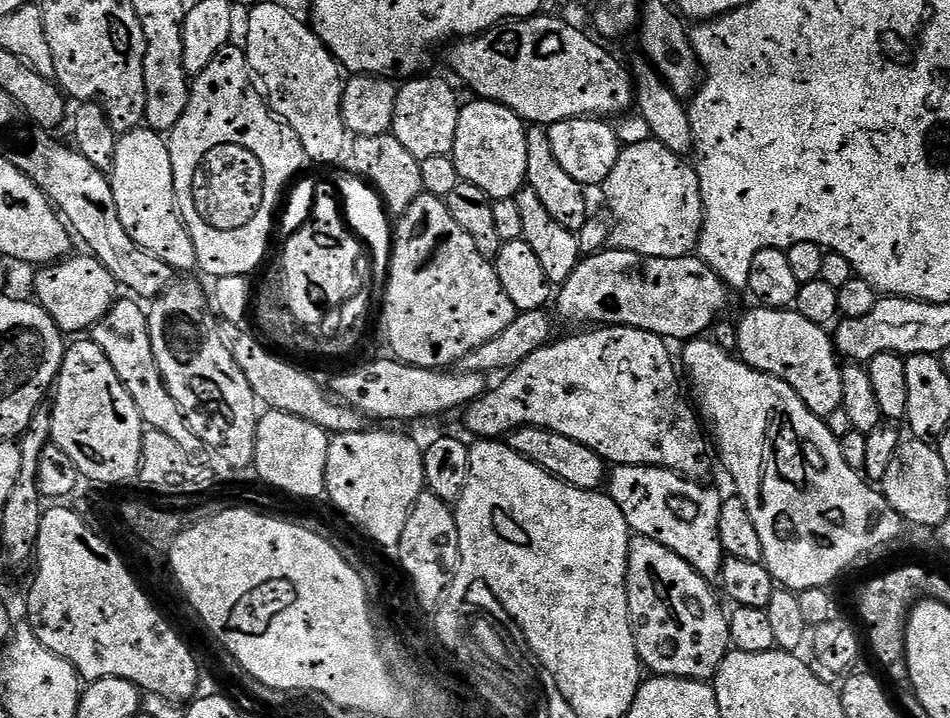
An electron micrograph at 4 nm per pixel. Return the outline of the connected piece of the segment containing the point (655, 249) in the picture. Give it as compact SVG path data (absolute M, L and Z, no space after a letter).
M645 138L642 142L625 145L609 177L600 186L600 192L614 218L607 240L608 248L642 254L643 257L676 258L691 255L699 245L704 226L704 207L696 169L685 157L670 150L664 143Z

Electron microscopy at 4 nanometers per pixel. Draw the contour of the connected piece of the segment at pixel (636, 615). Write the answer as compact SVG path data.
M633 535L628 541L628 617L632 620L632 633L634 634L634 642L636 643L636 652L640 655L640 663L643 667L650 669L657 676L677 676L683 680L702 680L711 681L716 675L718 666L723 662L724 657L730 651L730 641L728 638L728 616L726 612L720 609L721 597L712 593L713 585L706 579L702 578L702 574L698 574L698 570L694 570L694 566L690 566L690 562L686 562L682 558L678 558L678 554L674 554L674 550L670 550L666 546L662 546L662 542L658 542L649 536Z

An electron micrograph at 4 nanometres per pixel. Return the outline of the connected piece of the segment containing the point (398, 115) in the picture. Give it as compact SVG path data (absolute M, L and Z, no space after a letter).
M428 75L399 85L392 119L391 135L396 136L398 142L402 142L402 146L406 146L406 150L410 150L410 154L414 154L419 161L451 153L462 107L461 101L456 101L455 90L446 81L435 80Z

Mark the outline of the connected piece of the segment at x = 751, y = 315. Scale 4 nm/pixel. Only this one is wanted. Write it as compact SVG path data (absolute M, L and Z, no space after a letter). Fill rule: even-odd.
M752 307L756 308L750 309L736 324L736 348L739 359L754 370L765 372L789 384L814 415L827 418L830 414L834 414L834 410L841 408L842 402L842 374L840 373L842 364L838 359L833 337L829 333L827 336L824 333L827 331L821 325L810 322L810 318L802 318L802 314L795 310Z

